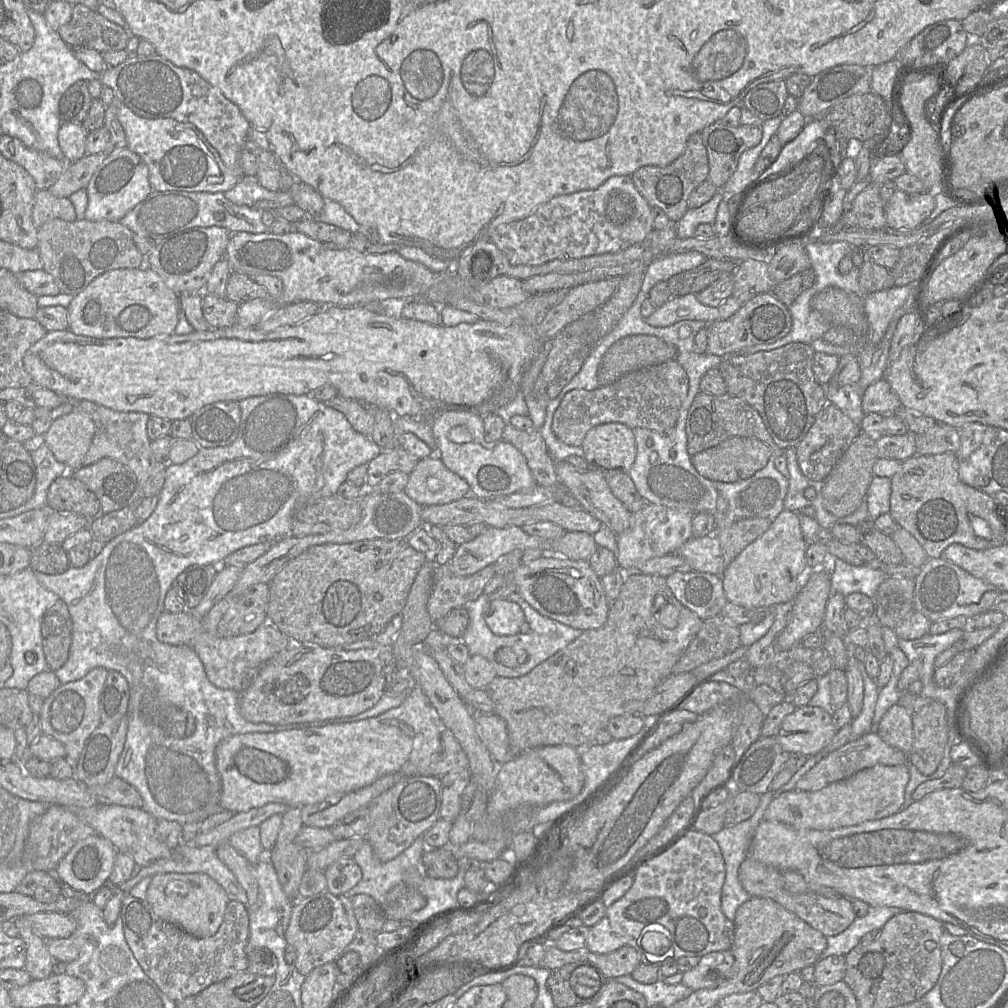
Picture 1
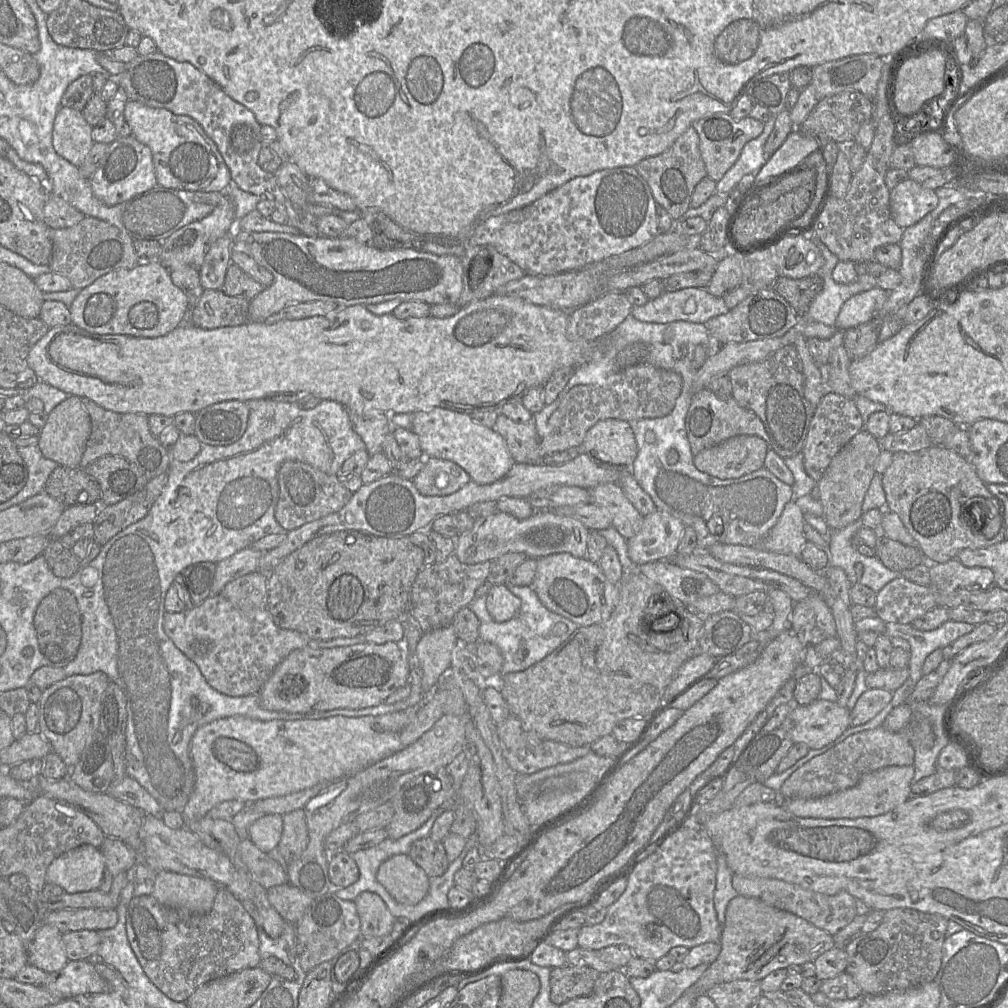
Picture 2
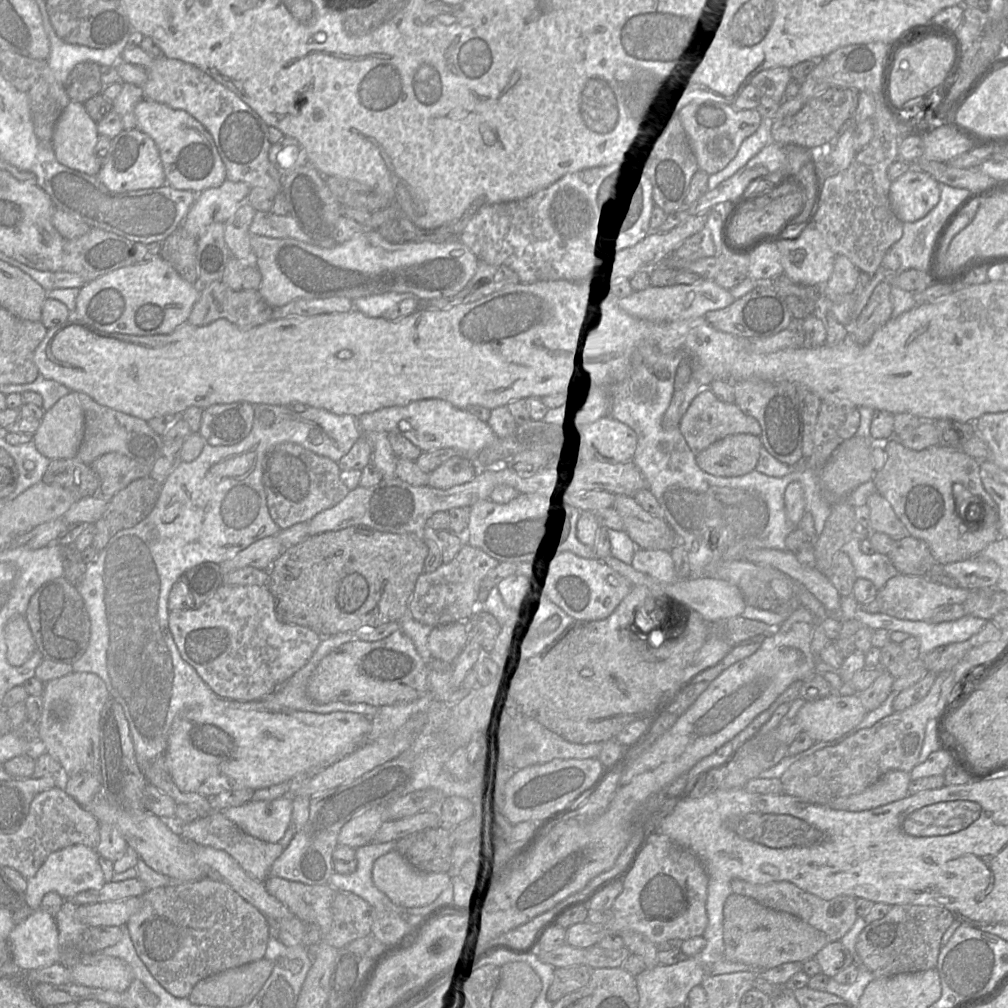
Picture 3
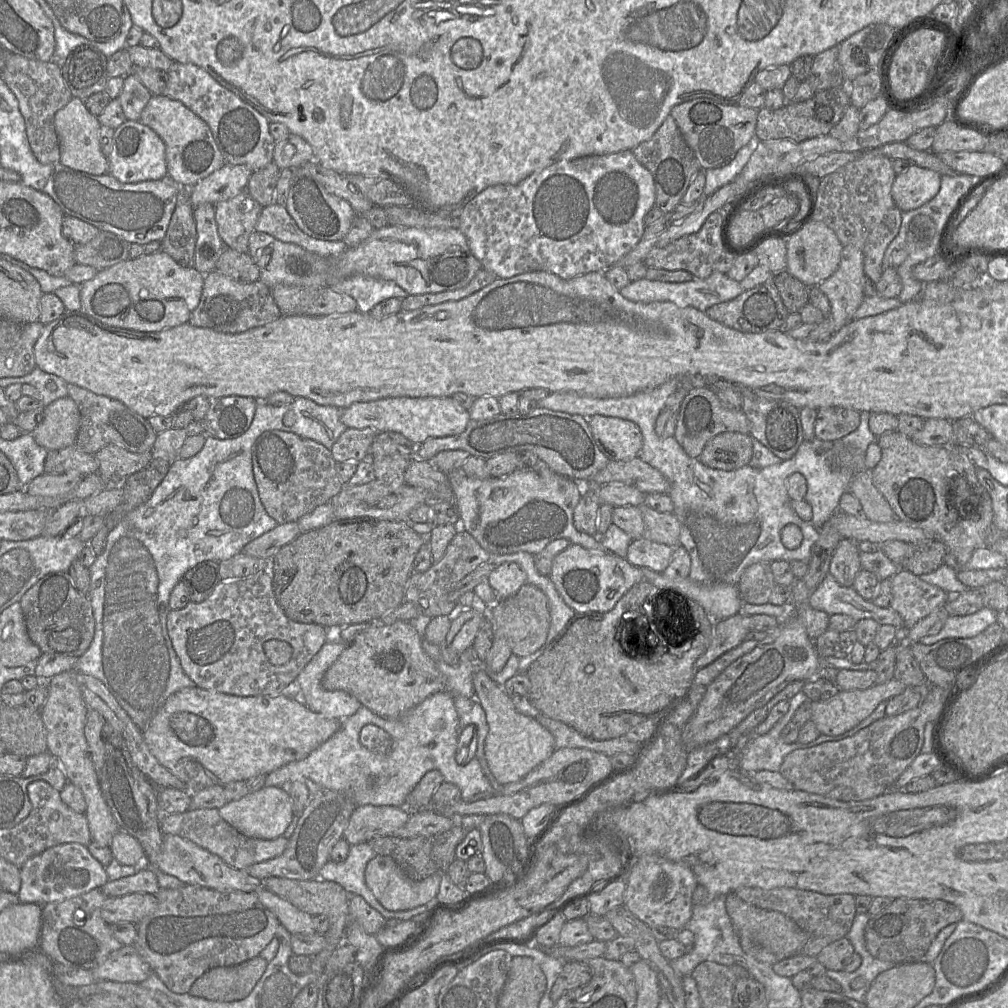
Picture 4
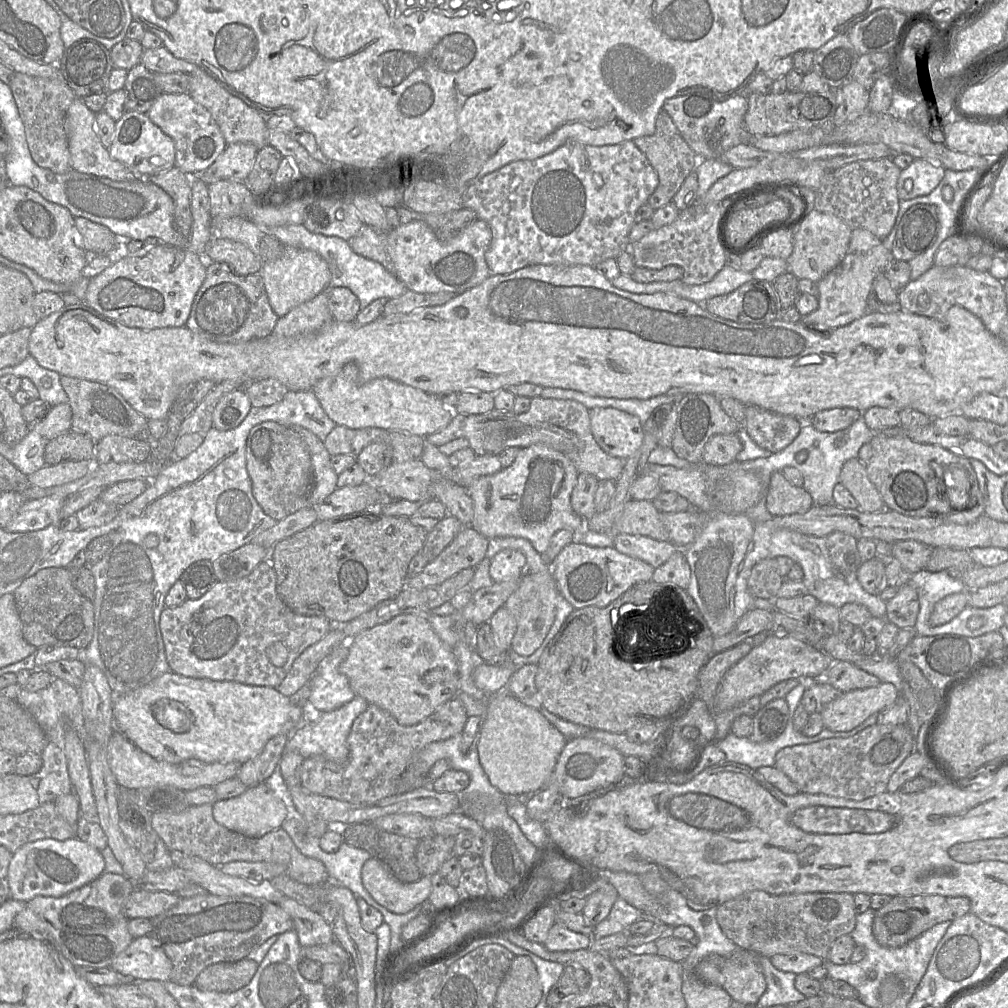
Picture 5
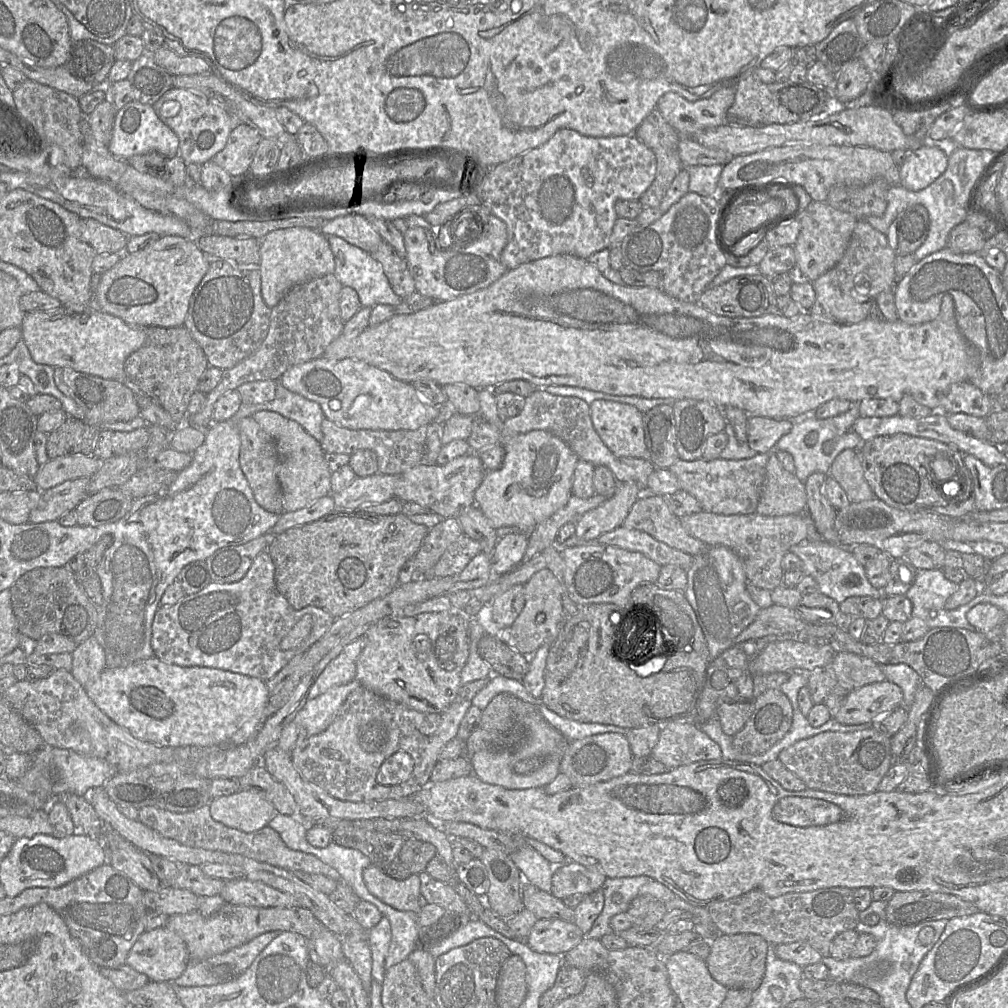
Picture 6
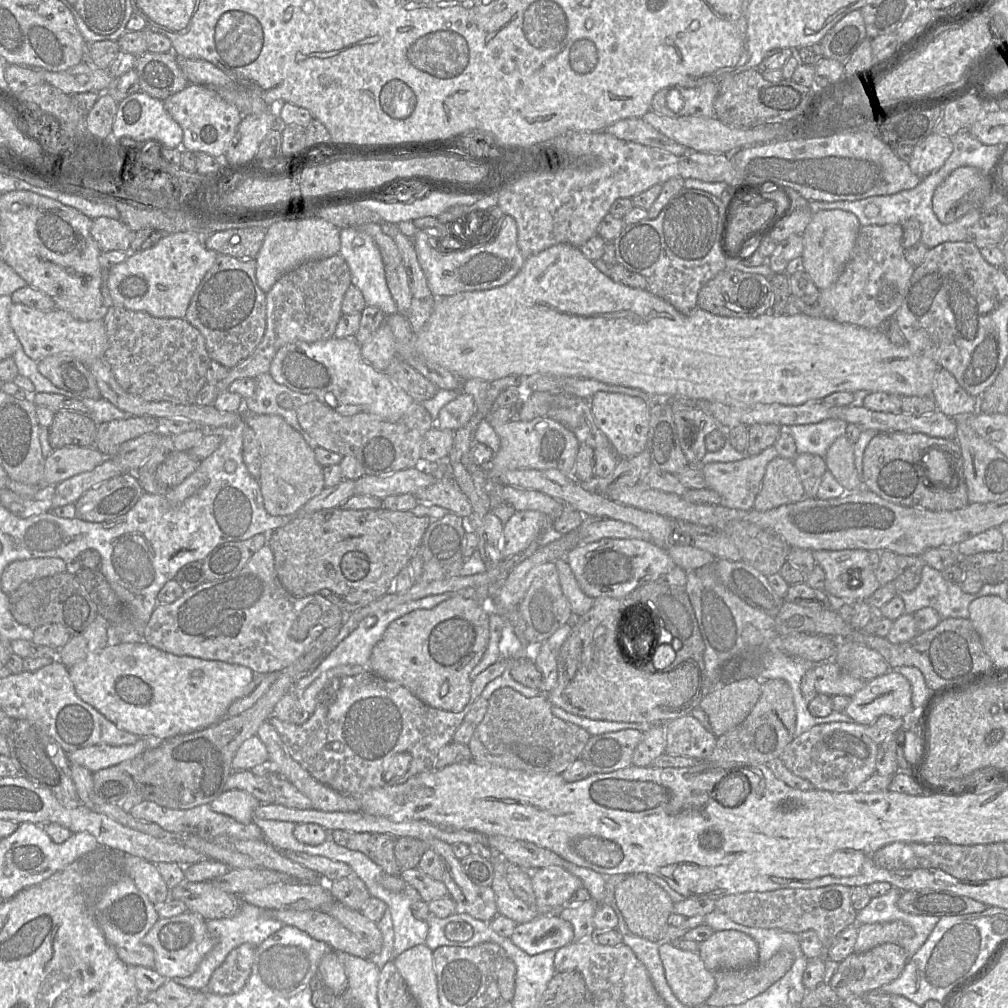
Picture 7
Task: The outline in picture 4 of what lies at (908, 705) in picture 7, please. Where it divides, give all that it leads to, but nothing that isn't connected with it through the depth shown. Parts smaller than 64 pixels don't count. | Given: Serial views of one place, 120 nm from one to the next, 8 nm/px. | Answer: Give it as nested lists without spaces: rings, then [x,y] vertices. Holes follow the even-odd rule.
[[[892,678],[885,683],[874,684],[864,690],[840,690],[828,700],[812,702],[810,720],[816,725],[820,734],[829,736],[843,734],[867,718],[882,701],[888,701],[901,694],[906,687],[902,682]]]

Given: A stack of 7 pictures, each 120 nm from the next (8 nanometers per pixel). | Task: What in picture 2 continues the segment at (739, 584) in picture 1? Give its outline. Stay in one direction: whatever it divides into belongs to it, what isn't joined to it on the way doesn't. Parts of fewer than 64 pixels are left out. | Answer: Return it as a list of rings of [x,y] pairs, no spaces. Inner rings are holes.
[[[795,500],[788,502],[778,519],[760,544],[751,546],[769,552],[800,557],[806,543],[803,535],[804,514]]]

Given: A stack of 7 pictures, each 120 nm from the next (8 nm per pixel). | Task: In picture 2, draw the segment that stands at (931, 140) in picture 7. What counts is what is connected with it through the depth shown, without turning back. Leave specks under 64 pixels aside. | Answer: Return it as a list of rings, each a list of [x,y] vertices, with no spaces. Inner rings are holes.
[[[907,178],[890,190],[890,216],[899,227],[904,229],[914,225],[934,210],[938,202],[935,190],[923,187]]]

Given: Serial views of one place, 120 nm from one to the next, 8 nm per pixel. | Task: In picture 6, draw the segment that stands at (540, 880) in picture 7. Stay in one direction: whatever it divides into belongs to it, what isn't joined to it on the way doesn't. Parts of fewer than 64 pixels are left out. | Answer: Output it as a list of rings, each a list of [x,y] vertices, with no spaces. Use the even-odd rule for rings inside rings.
[[[568,861],[554,868],[550,893],[561,900],[574,894],[587,895],[600,890],[606,878],[598,871]]]

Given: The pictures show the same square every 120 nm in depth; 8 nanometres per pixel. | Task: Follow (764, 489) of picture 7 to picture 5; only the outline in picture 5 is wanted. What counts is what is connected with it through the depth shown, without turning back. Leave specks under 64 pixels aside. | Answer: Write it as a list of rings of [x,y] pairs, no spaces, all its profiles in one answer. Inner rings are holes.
[[[782,472],[771,475],[766,492],[766,507],[772,516],[803,514],[813,505],[812,497],[803,487],[791,484]]]

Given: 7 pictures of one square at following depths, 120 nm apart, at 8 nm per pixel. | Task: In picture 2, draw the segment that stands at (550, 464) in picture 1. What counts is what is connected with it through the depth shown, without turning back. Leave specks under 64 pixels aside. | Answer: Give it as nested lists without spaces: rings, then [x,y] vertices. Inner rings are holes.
[[[500,413],[491,429],[505,440],[508,452],[514,462],[542,463],[544,457],[540,448],[540,438],[532,421],[518,424]]]

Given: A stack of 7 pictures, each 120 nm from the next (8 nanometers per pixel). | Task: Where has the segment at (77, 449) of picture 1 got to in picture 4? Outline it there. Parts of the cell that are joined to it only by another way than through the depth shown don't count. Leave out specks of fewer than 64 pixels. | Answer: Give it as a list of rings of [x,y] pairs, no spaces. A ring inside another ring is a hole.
[[[66,396],[44,408],[43,420],[31,435],[46,450],[60,450],[75,445],[79,424],[77,404],[71,397]]]

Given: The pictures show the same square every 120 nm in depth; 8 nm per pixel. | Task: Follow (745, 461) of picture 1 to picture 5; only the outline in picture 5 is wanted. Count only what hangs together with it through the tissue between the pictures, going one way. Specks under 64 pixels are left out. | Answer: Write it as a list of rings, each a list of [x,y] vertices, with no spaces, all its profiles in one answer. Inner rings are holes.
[[[735,433],[714,435],[704,446],[702,462],[716,466],[730,464],[742,448],[742,442]]]

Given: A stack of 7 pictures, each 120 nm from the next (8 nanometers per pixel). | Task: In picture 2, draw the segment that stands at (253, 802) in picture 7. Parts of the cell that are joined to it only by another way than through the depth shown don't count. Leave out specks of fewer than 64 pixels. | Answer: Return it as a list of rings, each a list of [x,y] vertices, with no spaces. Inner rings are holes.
[[[265,814],[249,828],[250,840],[263,852],[271,852],[278,846],[283,831],[283,816]]]

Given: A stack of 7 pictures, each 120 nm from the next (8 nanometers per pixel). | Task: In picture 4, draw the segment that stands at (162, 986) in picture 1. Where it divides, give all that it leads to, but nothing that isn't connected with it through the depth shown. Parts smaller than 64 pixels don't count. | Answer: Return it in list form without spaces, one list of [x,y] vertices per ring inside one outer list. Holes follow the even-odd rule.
[[[185,884],[175,889],[161,888],[155,896],[158,906],[137,923],[133,945],[164,984],[177,994],[188,993],[192,984],[211,968],[233,966],[259,956],[280,925],[275,914],[260,902],[255,892],[219,891]]]

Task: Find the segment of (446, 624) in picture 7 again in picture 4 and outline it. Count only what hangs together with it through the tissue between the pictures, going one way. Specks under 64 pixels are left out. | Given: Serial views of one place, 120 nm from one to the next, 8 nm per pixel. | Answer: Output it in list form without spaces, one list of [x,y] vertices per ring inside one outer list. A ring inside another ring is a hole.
[[[395,621],[391,624],[381,624],[379,622],[368,623],[369,627],[357,634],[353,639],[346,642],[346,648],[340,654],[338,659],[330,666],[330,668],[325,672],[321,685],[325,690],[335,691],[343,690],[353,697],[355,697],[361,705],[368,708],[372,712],[376,713],[382,718],[386,719],[396,719],[423,702],[430,695],[445,690],[444,678],[437,668],[435,662],[425,653],[421,645],[421,639],[415,630],[415,628],[409,623],[409,621]]]

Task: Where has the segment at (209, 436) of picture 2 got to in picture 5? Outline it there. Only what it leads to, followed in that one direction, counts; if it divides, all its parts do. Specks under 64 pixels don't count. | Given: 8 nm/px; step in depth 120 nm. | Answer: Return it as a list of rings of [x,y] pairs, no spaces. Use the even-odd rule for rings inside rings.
[[[243,388],[223,395],[213,411],[213,427],[221,431],[236,428],[247,416],[252,405]]]

